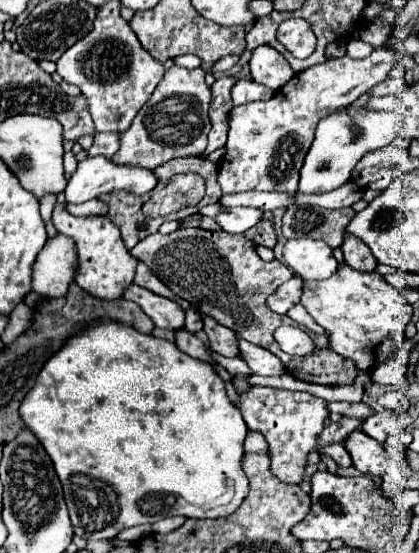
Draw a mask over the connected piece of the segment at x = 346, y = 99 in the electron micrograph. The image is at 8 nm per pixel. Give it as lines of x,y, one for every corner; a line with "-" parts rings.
375,49
365,59
327,59
321,65
309,67
281,87
273,99
269,101
253,101
247,105
239,105
229,115
229,139
227,139
227,155
219,163
219,185
223,193
239,193
239,191
297,191
299,181
299,169
303,165
303,159
313,143
315,127
317,123
341,107
347,107
357,97
367,93
373,85
387,79
391,67
395,65
399,53
395,49

